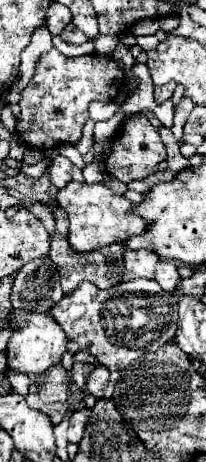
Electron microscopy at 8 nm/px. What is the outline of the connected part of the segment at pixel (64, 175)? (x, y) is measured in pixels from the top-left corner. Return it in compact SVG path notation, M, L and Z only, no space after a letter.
M58 155L50 163L50 179L56 189L64 189L72 181L84 181L84 175L72 161Z

